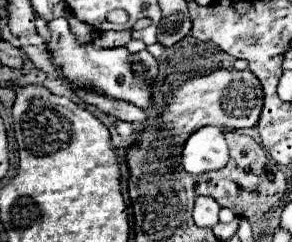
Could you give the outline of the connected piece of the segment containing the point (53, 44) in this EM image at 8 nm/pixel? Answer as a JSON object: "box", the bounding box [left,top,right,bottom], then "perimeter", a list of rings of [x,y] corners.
{"box":[49,19,157,109],"perimeter":[[[53,19],[49,23],[51,39],[49,39],[49,49],[53,55],[53,61],[61,67],[63,75],[73,83],[81,87],[91,87],[97,89],[113,99],[123,99],[129,101],[141,109],[147,109],[151,105],[151,83],[153,77],[157,77],[157,61],[155,57],[143,49],[141,53],[129,53],[125,47],[117,49],[97,49],[95,45],[79,45],[75,35],[69,31],[67,19]]]}

